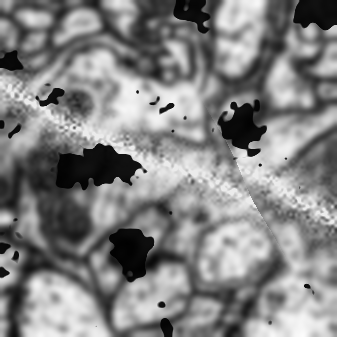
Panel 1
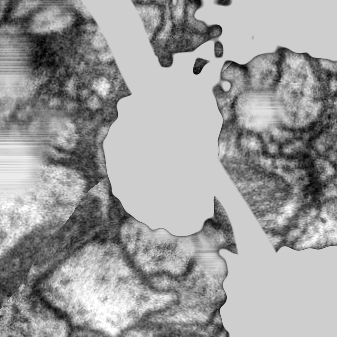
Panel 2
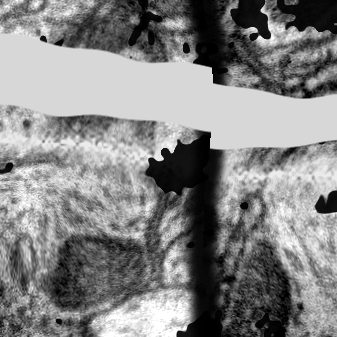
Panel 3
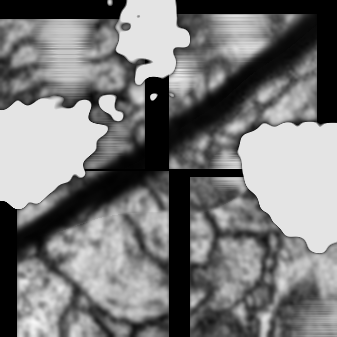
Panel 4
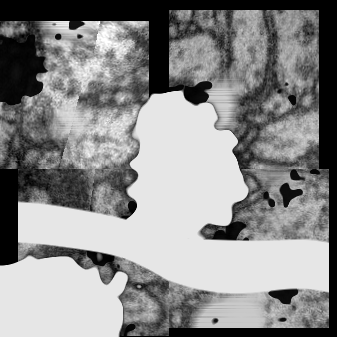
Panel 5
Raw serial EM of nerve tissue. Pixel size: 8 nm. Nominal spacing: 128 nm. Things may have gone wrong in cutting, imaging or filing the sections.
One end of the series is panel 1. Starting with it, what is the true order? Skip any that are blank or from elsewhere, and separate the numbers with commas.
1, 5, 4, 2, 3

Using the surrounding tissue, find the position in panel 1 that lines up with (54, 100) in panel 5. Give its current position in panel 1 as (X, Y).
(85, 89)

